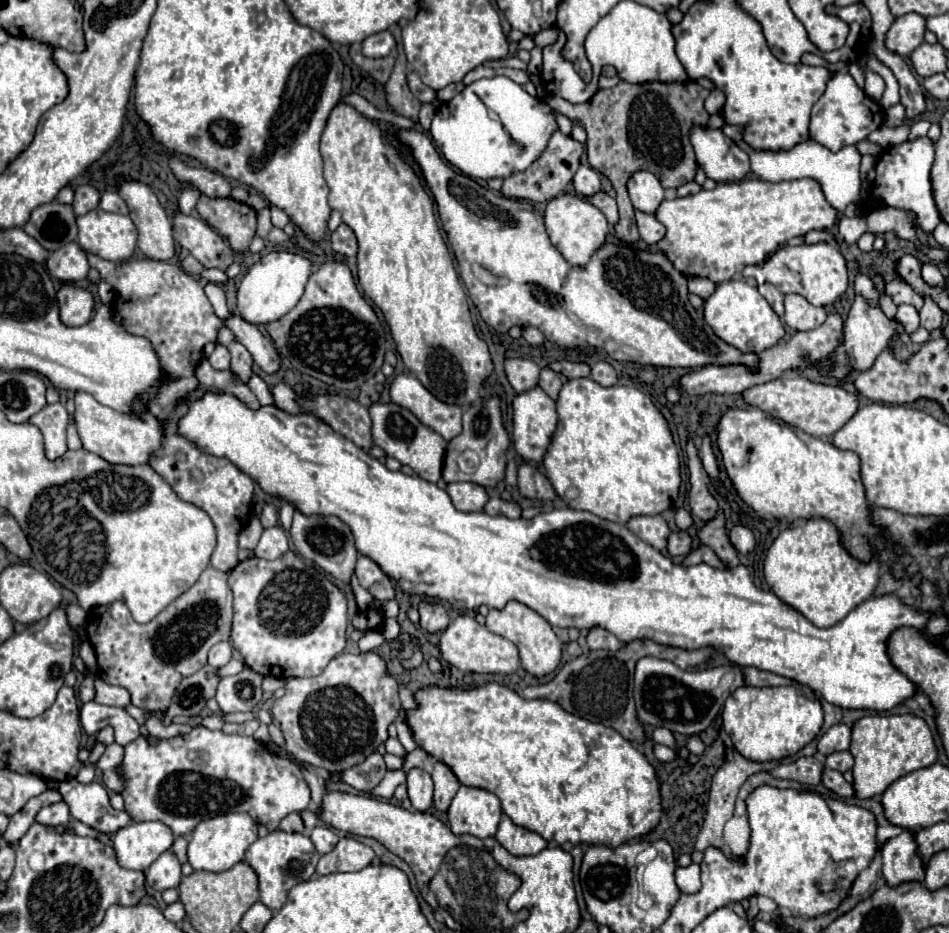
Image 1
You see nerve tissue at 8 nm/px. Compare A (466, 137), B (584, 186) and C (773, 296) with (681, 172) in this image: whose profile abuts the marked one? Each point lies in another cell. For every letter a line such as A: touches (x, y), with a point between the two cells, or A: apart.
A: touches (548, 104)
B: touches (594, 169)
C: apart

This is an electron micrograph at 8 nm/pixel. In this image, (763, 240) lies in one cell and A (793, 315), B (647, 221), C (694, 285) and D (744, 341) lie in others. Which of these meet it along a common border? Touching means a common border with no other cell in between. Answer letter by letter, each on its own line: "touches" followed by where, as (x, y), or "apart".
A: apart
B: touches (665, 229)
C: touches (704, 277)
D: touches (729, 280)

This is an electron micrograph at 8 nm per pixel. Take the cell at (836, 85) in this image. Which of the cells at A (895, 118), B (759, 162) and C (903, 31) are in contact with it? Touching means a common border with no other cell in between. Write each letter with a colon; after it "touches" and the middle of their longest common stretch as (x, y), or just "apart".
A: touches (884, 117)
B: touches (827, 147)
C: apart

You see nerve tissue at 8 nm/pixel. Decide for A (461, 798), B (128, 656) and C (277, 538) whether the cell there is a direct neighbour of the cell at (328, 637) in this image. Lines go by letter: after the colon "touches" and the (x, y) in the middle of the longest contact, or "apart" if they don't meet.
A: apart
B: touches (232, 605)
C: touches (273, 559)

